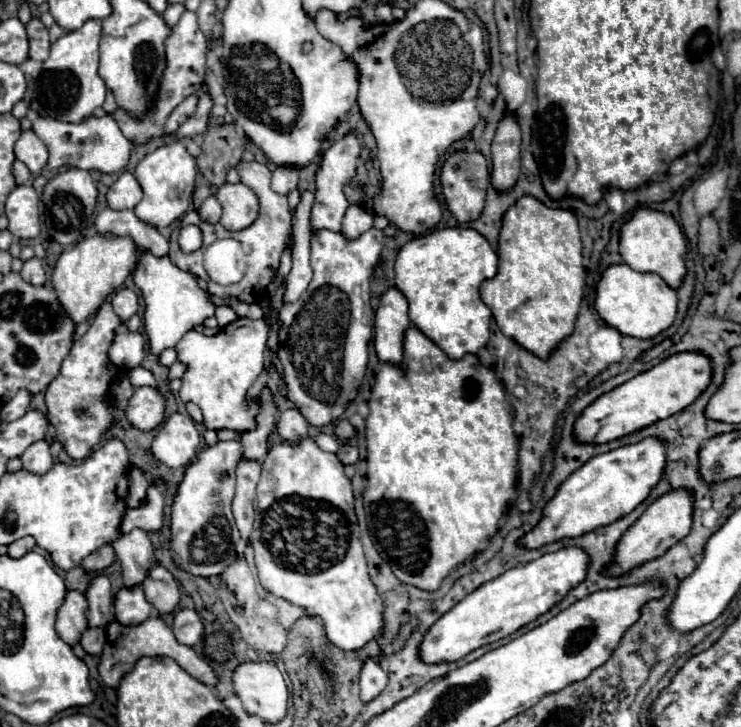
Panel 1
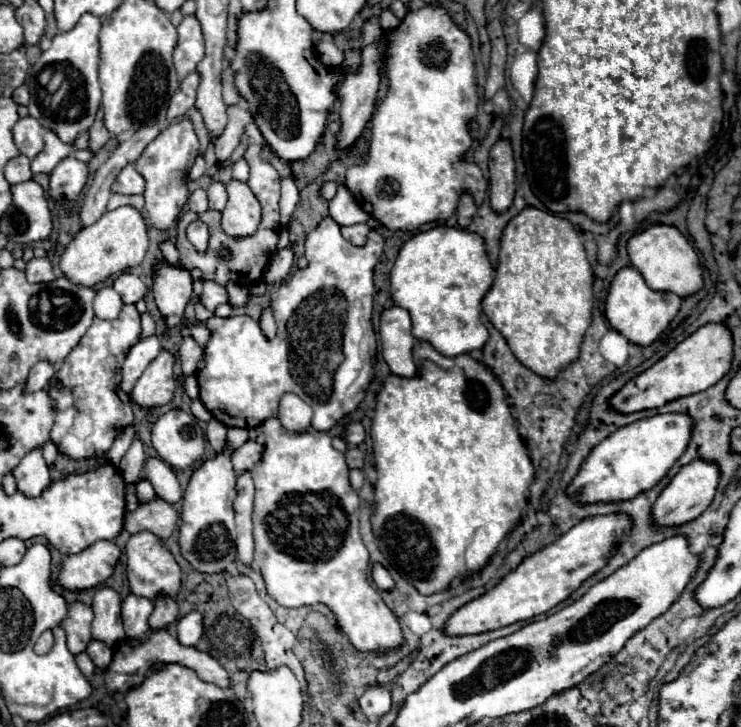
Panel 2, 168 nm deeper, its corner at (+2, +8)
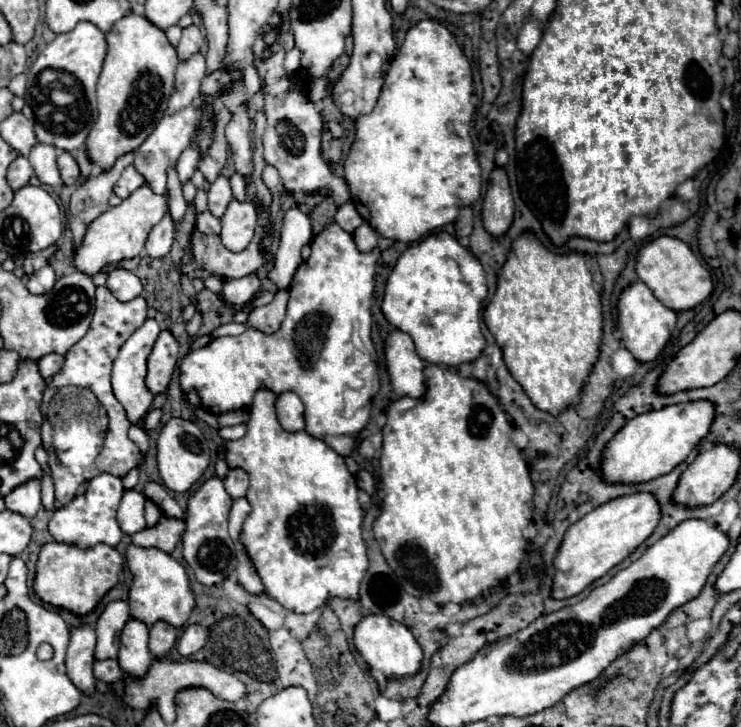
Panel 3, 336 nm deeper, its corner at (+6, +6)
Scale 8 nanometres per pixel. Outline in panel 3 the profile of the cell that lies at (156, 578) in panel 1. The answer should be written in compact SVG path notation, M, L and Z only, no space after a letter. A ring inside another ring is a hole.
M156 622L150 628L150 654L152 658L164 658L170 654L174 642L178 638L178 630L174 626L168 626L166 622Z

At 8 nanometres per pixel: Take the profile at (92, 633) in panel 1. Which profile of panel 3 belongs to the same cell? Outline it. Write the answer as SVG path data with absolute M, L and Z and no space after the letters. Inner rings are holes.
M96 660L94 662L94 676L100 680L100 682L106 682L106 684L116 684L124 678L124 672L120 670L118 662L116 660Z

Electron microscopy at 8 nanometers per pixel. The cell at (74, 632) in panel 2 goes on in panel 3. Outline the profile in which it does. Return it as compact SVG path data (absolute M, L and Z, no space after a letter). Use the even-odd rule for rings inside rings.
M78 626L72 630L66 652L66 668L74 686L88 696L96 692L96 678L92 674L94 648L96 648L96 634L92 626Z

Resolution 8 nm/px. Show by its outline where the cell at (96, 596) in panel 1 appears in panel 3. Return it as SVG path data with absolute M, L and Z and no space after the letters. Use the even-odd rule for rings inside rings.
M124 600L110 602L102 616L96 622L96 660L108 660L108 658L118 658L118 648L120 648L120 634L130 620L130 606Z

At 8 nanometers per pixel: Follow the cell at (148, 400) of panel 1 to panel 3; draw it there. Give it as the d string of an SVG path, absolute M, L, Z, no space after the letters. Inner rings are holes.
M162 330L158 334L152 354L148 358L146 386L152 390L152 394L166 392L166 388L172 380L176 362L178 362L178 342L170 330Z

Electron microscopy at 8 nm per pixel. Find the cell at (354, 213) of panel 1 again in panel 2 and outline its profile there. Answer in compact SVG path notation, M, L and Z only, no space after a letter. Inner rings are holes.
M352 224L352 226L344 226L342 228L342 236L348 240L348 242L352 242L352 244L356 244L356 246L360 246L360 244L364 244L364 240L366 240L366 234L368 234L368 224Z

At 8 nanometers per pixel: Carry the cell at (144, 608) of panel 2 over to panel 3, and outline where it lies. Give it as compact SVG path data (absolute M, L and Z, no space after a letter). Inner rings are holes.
M130 620L120 636L120 654L118 664L122 672L130 674L132 678L146 676L148 668L152 666L152 654L148 650L148 626L144 622Z

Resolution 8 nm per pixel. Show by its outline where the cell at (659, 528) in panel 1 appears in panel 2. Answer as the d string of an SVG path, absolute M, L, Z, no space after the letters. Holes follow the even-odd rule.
M694 460L686 466L682 466L680 472L670 480L670 484L656 498L652 512L650 512L652 524L656 524L658 528L664 528L664 526L674 528L674 526L682 526L682 524L692 522L710 506L716 486L718 486L718 466L714 462Z

